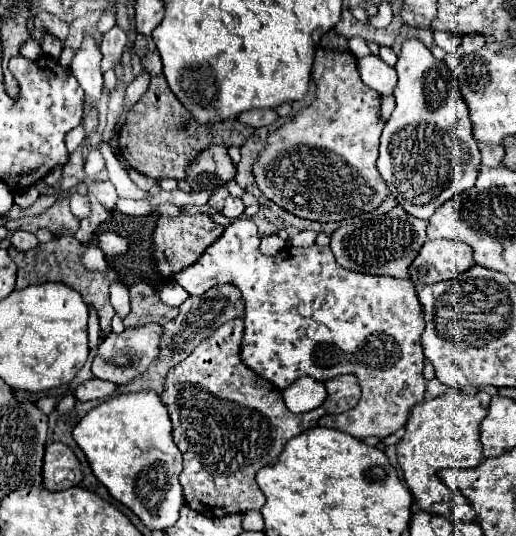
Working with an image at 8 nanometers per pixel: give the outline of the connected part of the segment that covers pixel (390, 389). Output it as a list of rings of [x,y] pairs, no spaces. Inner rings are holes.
[[[245,217],[235,219],[225,233],[207,247],[207,251],[199,257],[199,263],[193,263],[187,271],[179,271],[175,281],[185,287],[189,295],[201,295],[213,285],[223,283],[233,283],[241,289],[245,299],[245,337],[241,345],[243,363],[261,377],[269,379],[275,387],[285,389],[301,375],[327,381],[343,373],[355,373],[363,391],[359,403],[351,411],[325,417],[325,427],[339,429],[357,439],[365,439],[369,435],[385,439],[405,427],[409,411],[425,401],[425,355],[421,349],[425,321],[415,287],[409,279],[345,271],[345,267],[335,263],[331,247],[319,247],[317,243],[311,247],[285,247],[277,255],[265,257],[259,253],[257,227]]]

